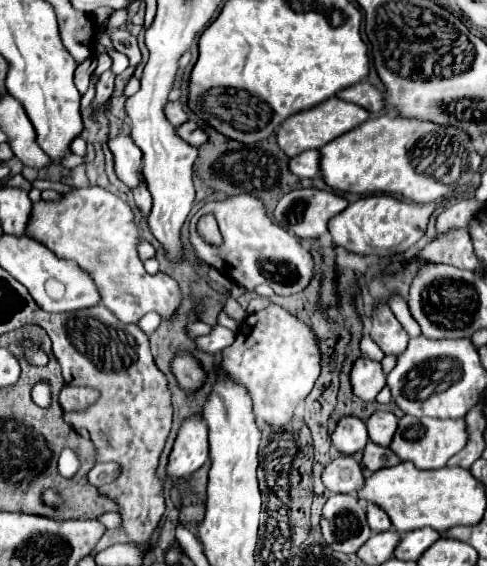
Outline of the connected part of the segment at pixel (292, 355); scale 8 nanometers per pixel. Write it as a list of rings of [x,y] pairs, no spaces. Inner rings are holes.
[[[273,303],[259,313],[247,315],[239,325],[235,343],[225,347],[221,355],[227,375],[249,389],[255,417],[277,427],[293,417],[295,407],[309,395],[321,373],[321,353],[313,331]]]

